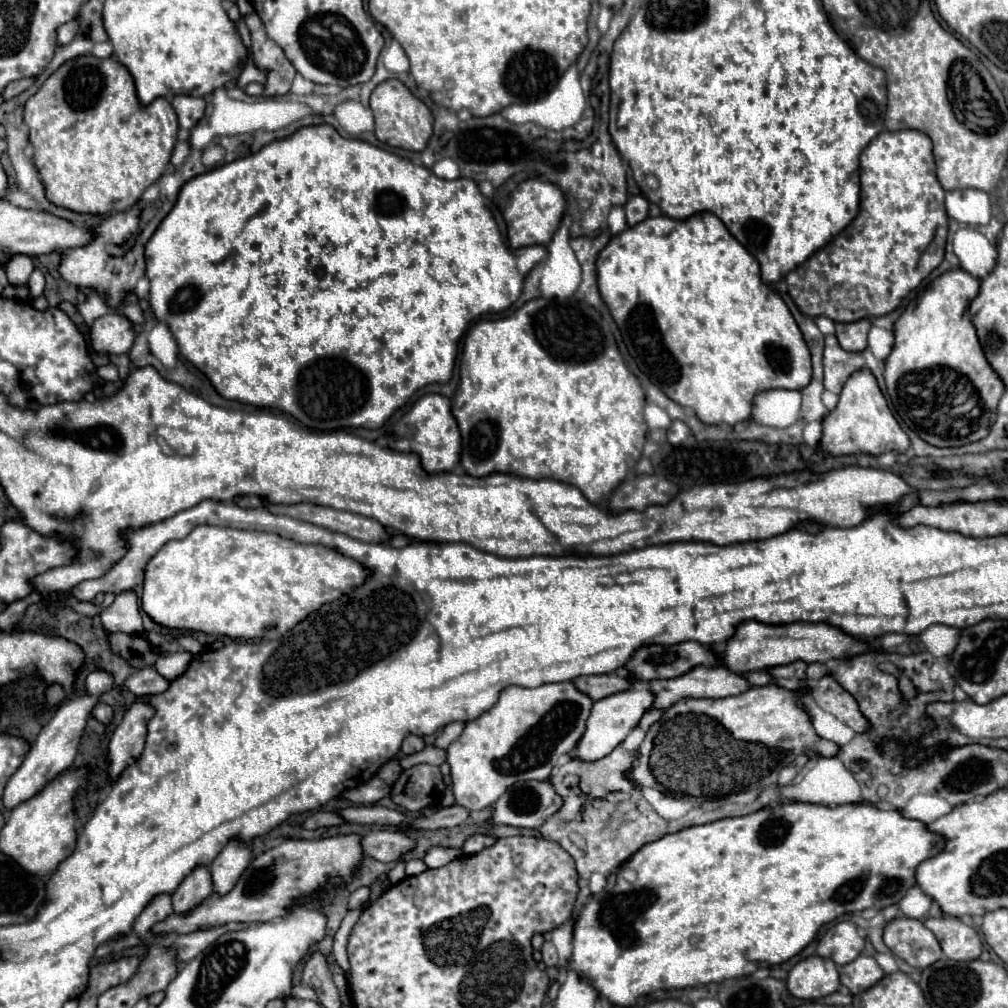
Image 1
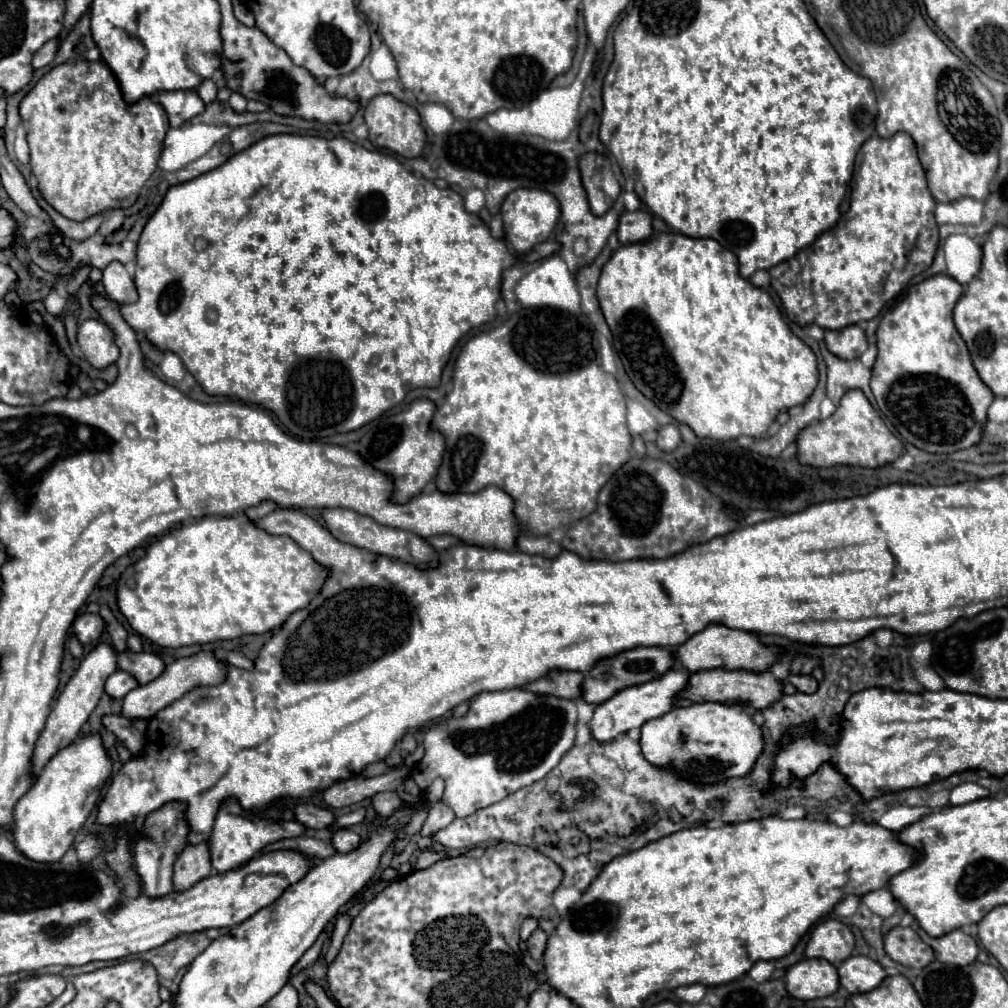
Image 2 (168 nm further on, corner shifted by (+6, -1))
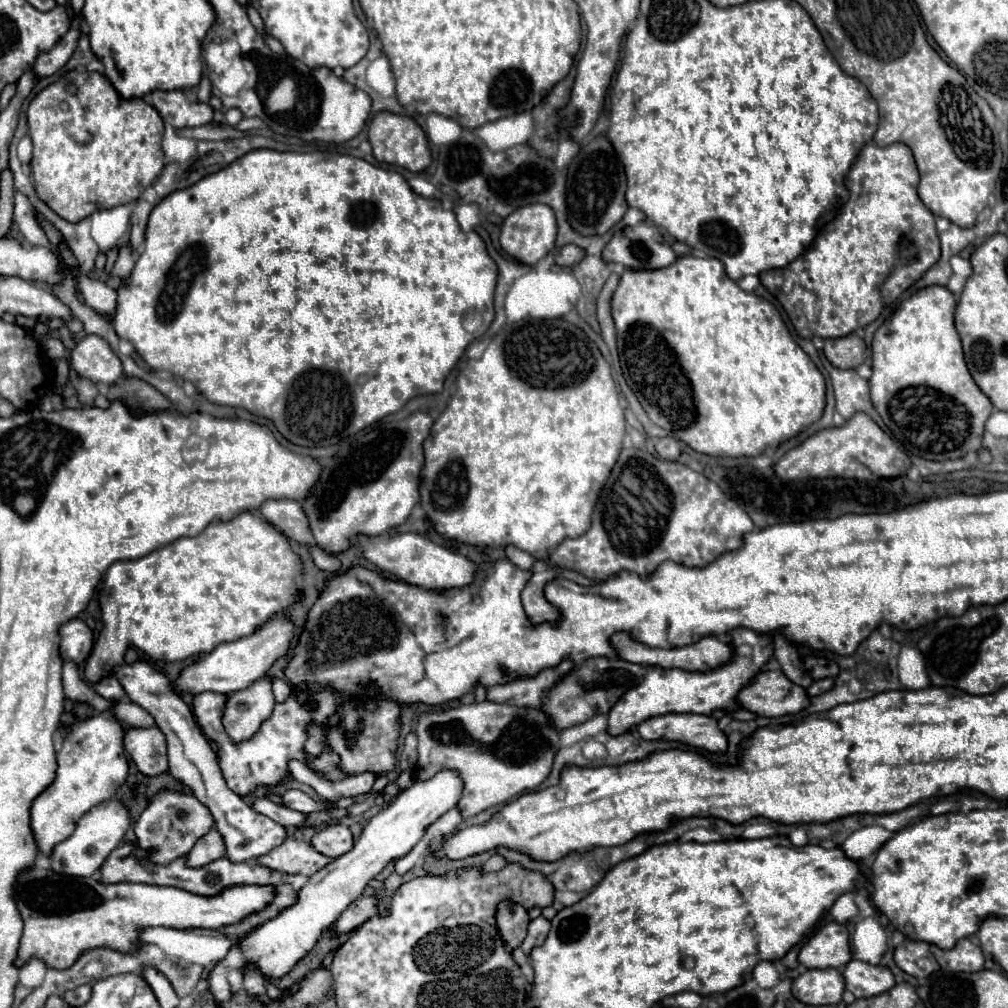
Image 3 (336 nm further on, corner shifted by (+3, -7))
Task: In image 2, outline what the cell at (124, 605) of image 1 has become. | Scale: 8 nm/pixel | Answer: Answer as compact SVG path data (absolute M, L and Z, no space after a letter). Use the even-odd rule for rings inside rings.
M82 613L74 621L74 633L84 645L98 641L104 629L106 629L106 621L98 613Z

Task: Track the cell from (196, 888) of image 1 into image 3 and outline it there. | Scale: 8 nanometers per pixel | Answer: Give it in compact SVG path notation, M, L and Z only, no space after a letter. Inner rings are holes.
M211 829L211 833L207 833L205 837L201 837L195 847L189 853L189 865L191 867L203 867L219 857L225 855L225 845L223 845L223 837L217 829Z

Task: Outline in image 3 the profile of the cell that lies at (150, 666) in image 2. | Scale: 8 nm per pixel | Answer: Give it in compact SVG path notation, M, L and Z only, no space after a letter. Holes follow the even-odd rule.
M137 661L133 665L127 665L127 663L117 665L111 671L111 675L121 685L125 683L125 693L133 703L141 705L145 711L149 711L155 717L157 727L167 737L169 775L173 775L177 781L187 785L193 791L193 795L203 805L207 805L211 809L211 813L215 817L215 829L223 835L225 845L227 845L227 853L225 853L227 859L231 859L235 863L249 861L249 859L255 859L259 855L269 853L271 849L279 847L285 841L285 827L283 825L253 811L251 805L247 805L237 793L233 793L225 785L225 779L223 779L223 773L219 769L219 763L217 763L213 749L209 747L203 733L197 729L189 707L185 705L185 701L179 697L179 693L173 689L171 681L163 673L155 671L145 661Z

